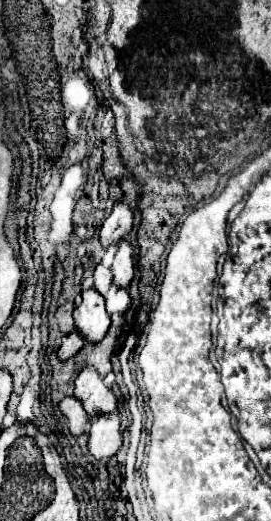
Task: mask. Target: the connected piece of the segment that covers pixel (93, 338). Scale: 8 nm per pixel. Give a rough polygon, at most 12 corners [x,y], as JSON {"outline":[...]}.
{"outline":[[96,289],[82,293],[74,309],[76,331],[100,343],[110,327],[104,297]]}

